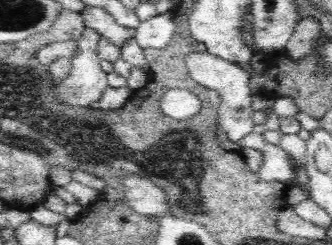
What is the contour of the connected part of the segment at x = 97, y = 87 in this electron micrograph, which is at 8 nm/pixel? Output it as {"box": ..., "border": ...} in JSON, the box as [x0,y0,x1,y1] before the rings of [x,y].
{"box":[57,27,108,106],"border":[[[85,27],[83,33],[77,38],[79,53],[75,55],[72,61],[72,75],[67,77],[61,84],[57,84],[58,96],[57,100],[65,102],[71,106],[92,106],[98,103],[101,99],[103,90],[108,86],[102,71],[105,68],[103,61],[99,59],[98,55],[98,41],[101,35],[90,27]]]}

